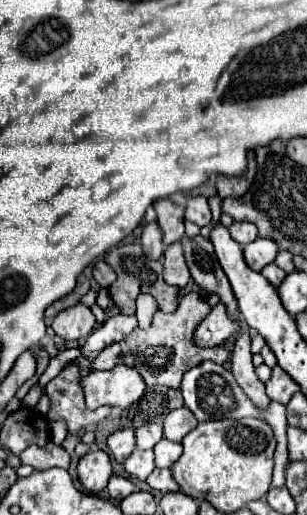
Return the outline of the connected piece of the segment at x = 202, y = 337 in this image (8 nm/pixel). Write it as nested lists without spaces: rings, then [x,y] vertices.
[[[219,303],[211,309],[211,313],[199,323],[195,329],[193,341],[197,347],[217,347],[225,339],[229,339],[237,327],[231,323],[231,319],[225,313],[225,307]]]

